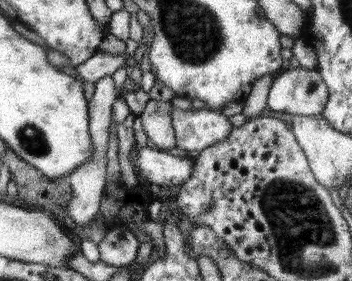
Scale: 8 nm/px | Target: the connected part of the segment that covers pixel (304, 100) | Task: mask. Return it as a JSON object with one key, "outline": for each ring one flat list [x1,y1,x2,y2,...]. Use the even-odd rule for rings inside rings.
{"outline":[[298,67,275,76,267,105,274,112,312,116,323,113,328,99,328,88,320,72]]}

